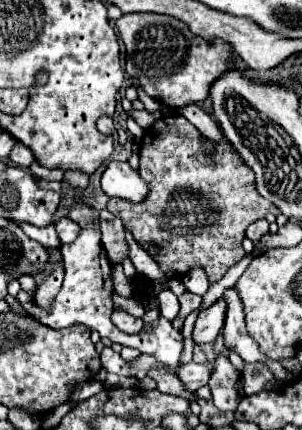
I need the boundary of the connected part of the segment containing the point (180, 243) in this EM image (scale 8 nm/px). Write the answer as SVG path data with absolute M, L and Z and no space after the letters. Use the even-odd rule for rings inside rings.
M172 114L156 120L146 130L140 142L138 174L140 178L144 178L144 182L148 182L150 194L142 202L126 202L120 198L110 198L108 210L114 216L122 218L122 222L130 228L132 236L142 248L148 248L150 242L156 242L164 248L162 256L156 258L162 272L174 270L180 276L192 264L198 264L206 270L210 282L218 282L228 272L228 268L240 262L242 256L246 254L242 248L246 228L258 218L264 218L268 212L278 216L280 210L258 194L254 172L242 162L242 158L234 152L232 146L216 146L216 154L210 158L204 156L200 136L202 134L198 132L198 128L190 124L182 114Z

